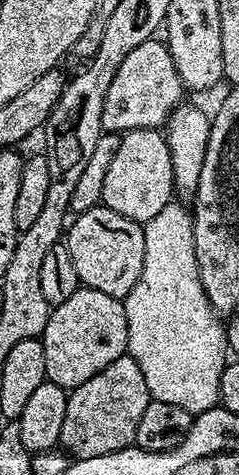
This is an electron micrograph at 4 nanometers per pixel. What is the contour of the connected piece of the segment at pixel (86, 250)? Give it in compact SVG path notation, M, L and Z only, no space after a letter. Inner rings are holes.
M103 204L71 219L66 230L66 245L70 260L74 260L74 272L78 272L81 287L106 292L106 296L123 300L130 288L138 284L138 276L142 276L143 225L126 216L118 216L118 212L106 208Z

